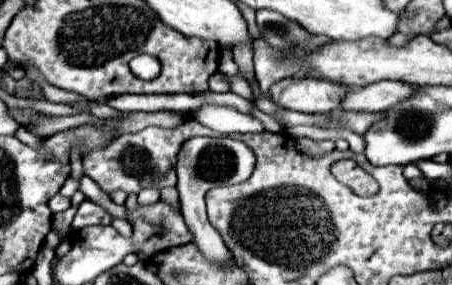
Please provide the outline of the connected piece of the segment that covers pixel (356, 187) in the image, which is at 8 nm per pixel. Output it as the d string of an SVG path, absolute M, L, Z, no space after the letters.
M339 160L331 166L331 174L345 186L349 186L357 196L373 196L379 192L377 182L361 168L355 160Z

